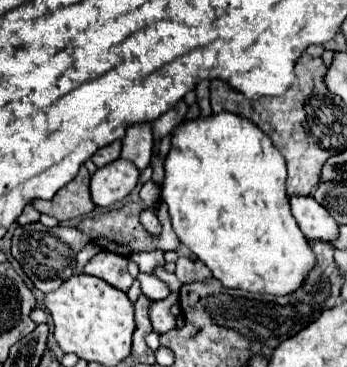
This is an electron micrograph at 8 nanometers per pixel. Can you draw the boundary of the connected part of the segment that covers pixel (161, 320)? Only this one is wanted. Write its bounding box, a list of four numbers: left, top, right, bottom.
[151,293,179,333]

